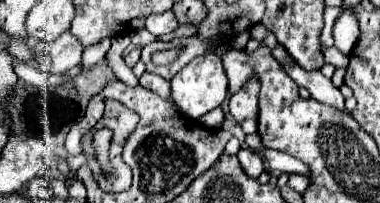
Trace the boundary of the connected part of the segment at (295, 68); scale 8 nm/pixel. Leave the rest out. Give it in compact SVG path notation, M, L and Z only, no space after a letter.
M278 45L272 55L278 59L278 63L284 67L284 71L300 85L300 87L306 87L312 95L312 99L320 101L320 103L326 103L338 111L346 111L344 107L344 97L340 93L338 87L334 87L334 83L330 79L326 79L318 69L316 71L306 71L306 69L300 69L300 65L296 65L296 61L292 61L292 57L288 57L288 51Z

